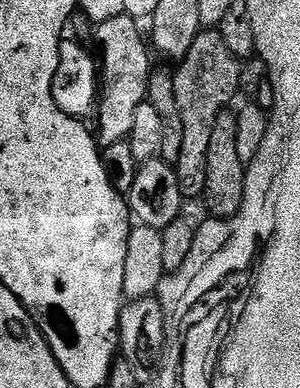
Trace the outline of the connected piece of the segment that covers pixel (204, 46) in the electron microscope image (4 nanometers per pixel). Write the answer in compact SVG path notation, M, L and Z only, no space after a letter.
M203 29L195 37L195 45L187 49L187 57L176 64L173 71L175 102L179 104L179 117L183 120L183 149L175 164L179 177L179 189L186 200L200 200L205 194L207 180L207 148L210 147L211 129L221 112L241 87L242 60L236 59L227 49L220 30Z

